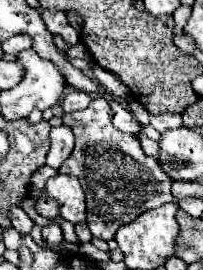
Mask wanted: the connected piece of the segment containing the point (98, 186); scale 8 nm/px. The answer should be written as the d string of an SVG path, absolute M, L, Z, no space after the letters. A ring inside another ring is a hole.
M103 96L93 98L81 112L63 114L63 124L75 134L75 150L71 158L61 164L59 172L79 178L87 198L87 226L93 236L113 240L117 228L133 222L145 210L159 208L173 200L173 180L163 172L157 158L145 156L137 136L113 126L111 106Z

